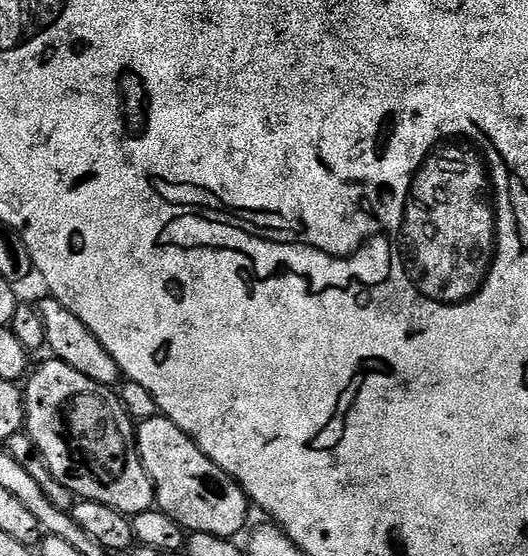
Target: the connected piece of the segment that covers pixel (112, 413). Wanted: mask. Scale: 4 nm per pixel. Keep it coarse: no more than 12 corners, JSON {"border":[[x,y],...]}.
{"border":[[48,357],[28,438],[73,496],[129,517],[156,490],[119,394]]}

